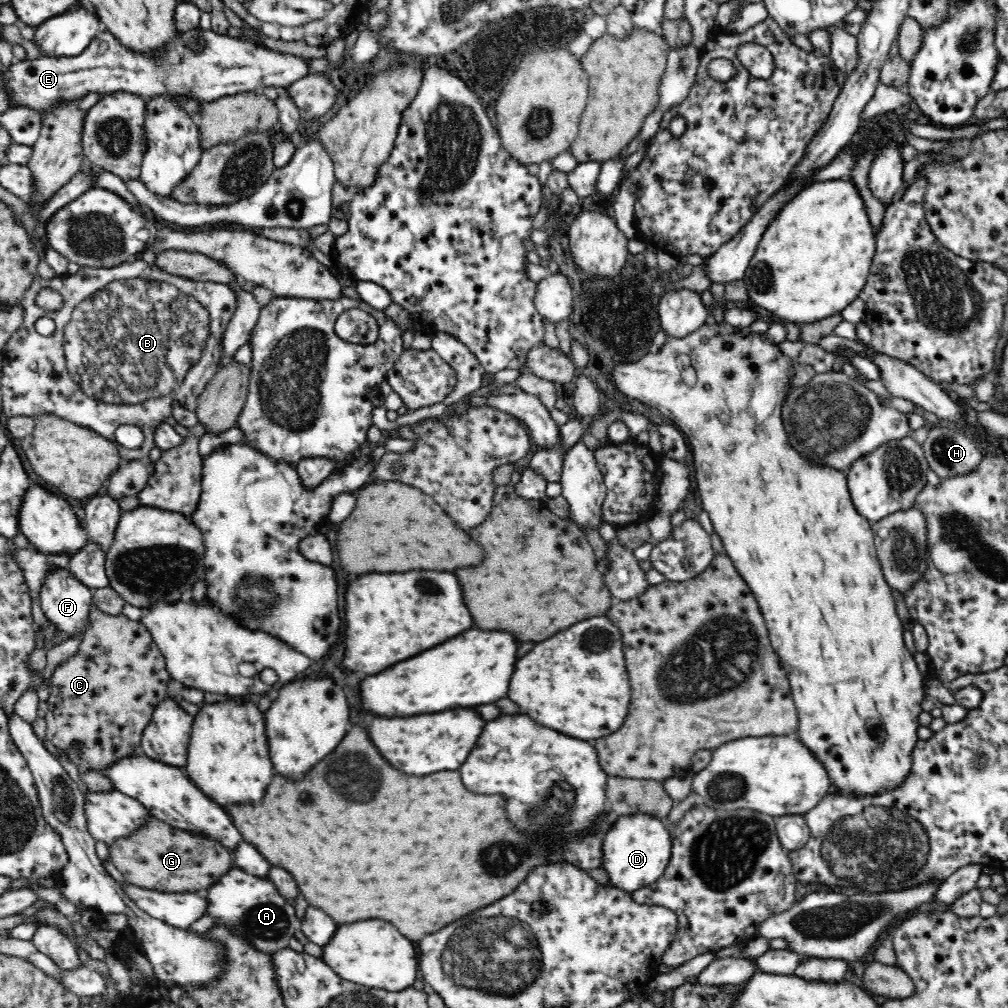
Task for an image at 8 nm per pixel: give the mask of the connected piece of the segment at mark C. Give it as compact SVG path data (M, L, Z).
M92 603L89 625L78 651L62 661L52 672L46 720L47 740L77 761L89 762L94 771L110 768L114 762L133 756L134 748L142 742L142 732L156 710L168 697L167 685L172 682L165 658L153 641L149 630L126 615L102 612Z

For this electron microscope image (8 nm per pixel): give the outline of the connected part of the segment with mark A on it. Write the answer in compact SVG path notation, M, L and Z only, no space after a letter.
M231 869L219 882L210 886L205 894L205 915L212 918L214 926L229 928L256 950L272 956L289 947L290 939L295 937L294 930L299 926L294 906L290 906L266 878L253 876L241 869Z

